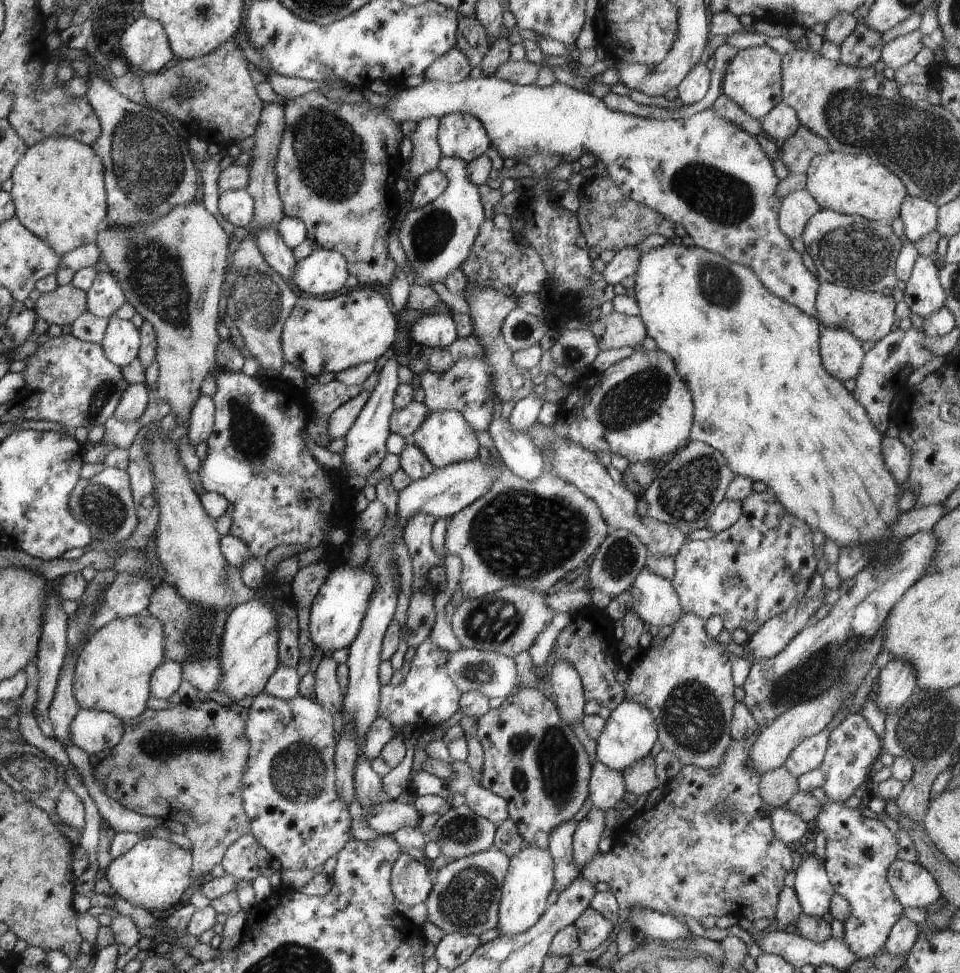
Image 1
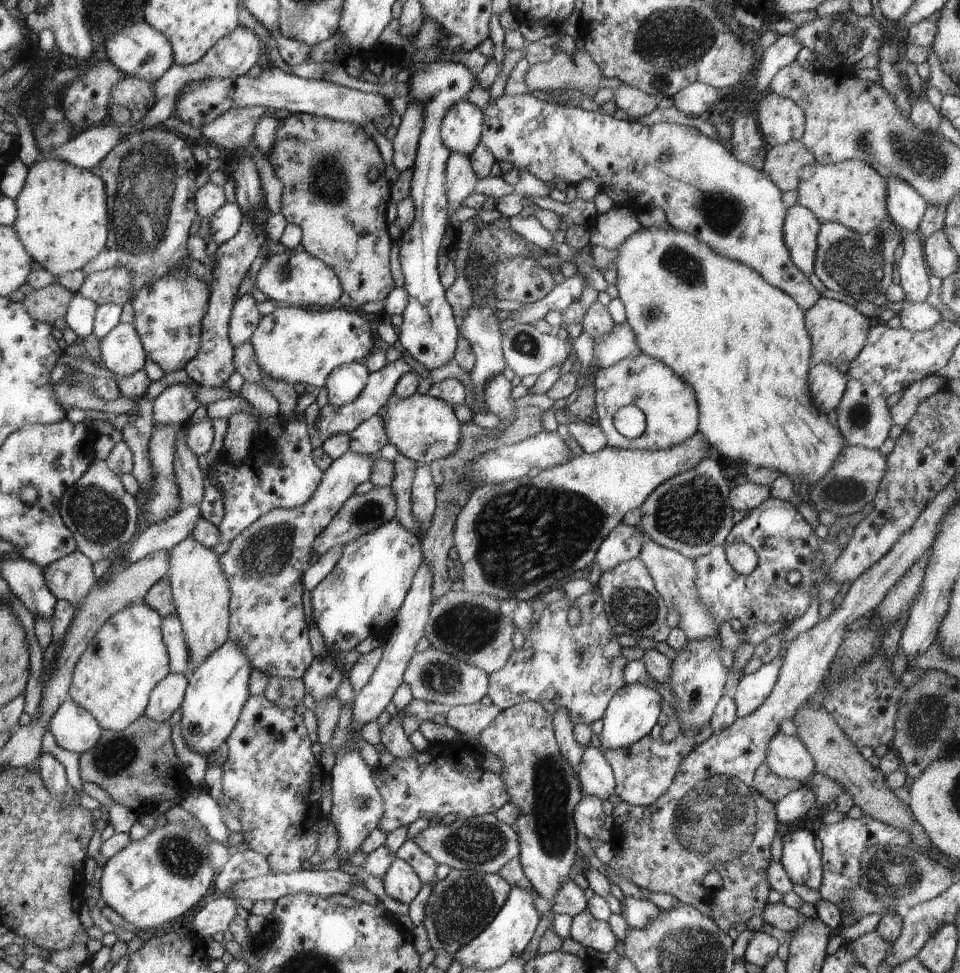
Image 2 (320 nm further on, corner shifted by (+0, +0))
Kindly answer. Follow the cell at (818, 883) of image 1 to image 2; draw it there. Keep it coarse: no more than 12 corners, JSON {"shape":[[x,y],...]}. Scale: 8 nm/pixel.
{"shape":[[815,834],[781,836],[781,863],[793,884],[818,890],[824,871]]}

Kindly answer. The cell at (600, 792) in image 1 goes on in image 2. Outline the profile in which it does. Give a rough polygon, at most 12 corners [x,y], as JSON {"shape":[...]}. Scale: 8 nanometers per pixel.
{"shape":[[596,742],[576,773],[581,790],[604,800],[615,792],[612,767]]}

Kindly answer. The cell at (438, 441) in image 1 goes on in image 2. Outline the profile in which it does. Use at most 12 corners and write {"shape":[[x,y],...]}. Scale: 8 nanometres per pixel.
{"shape":[[417,391],[381,409],[388,443],[420,464],[446,458],[461,422]]}

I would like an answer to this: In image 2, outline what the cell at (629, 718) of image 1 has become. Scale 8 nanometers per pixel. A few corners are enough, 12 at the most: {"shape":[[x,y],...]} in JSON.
{"shape":[[644,683],[612,696],[596,744],[634,744],[661,722],[662,695]]}

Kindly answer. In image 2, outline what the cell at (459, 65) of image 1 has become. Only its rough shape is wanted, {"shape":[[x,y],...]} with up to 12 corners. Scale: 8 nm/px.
{"shape":[[408,101],[397,128],[392,162],[412,167],[424,122],[422,104]]}

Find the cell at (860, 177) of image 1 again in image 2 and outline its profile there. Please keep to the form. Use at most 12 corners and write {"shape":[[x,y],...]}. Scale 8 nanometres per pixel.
{"shape":[[867,162],[801,168],[797,203],[867,233],[889,218]]}

